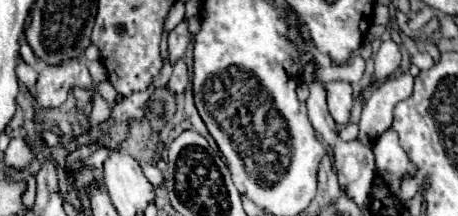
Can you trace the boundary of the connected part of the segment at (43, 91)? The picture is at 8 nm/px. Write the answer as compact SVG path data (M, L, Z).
M25 35L22 37L20 42L20 55L22 58L25 58L25 61L28 61L28 64L37 65L36 67L38 67L39 78L37 78L37 84L35 84L35 88L33 88L33 92L31 92L31 94L33 94L35 108L57 108L57 106L61 106L61 104L67 100L69 90L71 90L71 88L75 88L75 86L85 88L85 90L91 90L91 92L95 92L95 90L97 90L97 92L101 94L101 98L103 98L109 106L117 104L117 100L119 100L119 96L117 96L115 88L113 88L107 80L105 80L105 82L101 82L99 86L95 86L95 84L93 84L91 74L89 74L87 64L85 64L85 60L83 60L83 58L67 58L67 60L63 60L63 62L59 62L59 64L49 66L33 53L32 48L26 41Z

